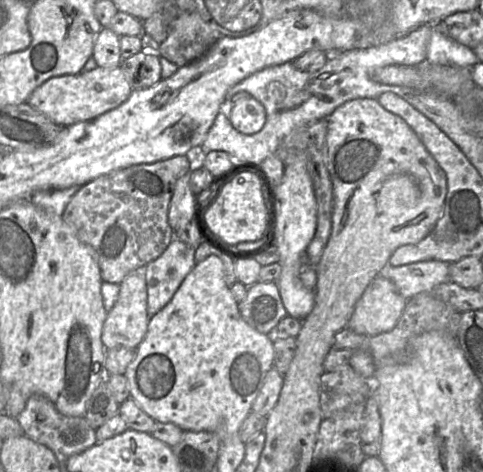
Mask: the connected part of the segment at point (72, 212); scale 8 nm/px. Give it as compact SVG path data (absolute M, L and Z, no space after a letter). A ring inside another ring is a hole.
M178 155L154 163L137 164L126 168L117 169L105 175L99 176L96 179L81 186L78 192L72 197L71 201L68 203L64 210L62 218L70 227L73 228L82 242L91 246L96 251L102 281L120 284L128 274L133 271L142 271L148 263L157 259L166 250L168 245L175 238L175 232L168 222L168 211L176 181L186 173L189 173L196 163L199 163L198 157L193 157L193 155Z

